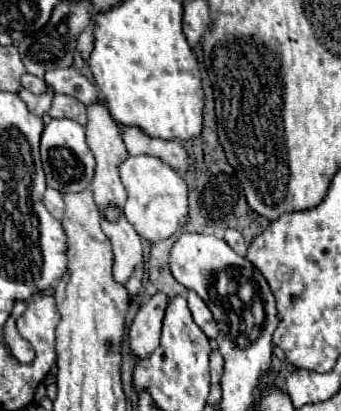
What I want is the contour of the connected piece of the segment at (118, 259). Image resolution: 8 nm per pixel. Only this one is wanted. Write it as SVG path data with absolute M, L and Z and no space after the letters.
M123 212L115 220L107 220L103 216L101 228L113 244L113 254L115 254L113 276L115 276L117 282L127 282L127 278L131 276L135 264L139 264L143 260L141 238L133 230L133 226L125 220Z

